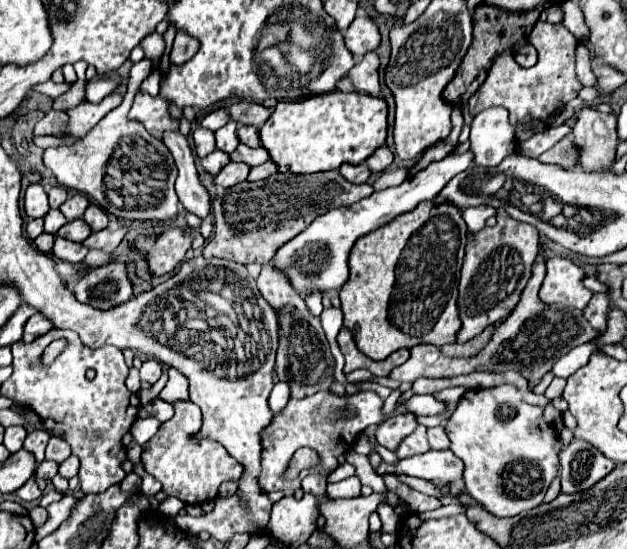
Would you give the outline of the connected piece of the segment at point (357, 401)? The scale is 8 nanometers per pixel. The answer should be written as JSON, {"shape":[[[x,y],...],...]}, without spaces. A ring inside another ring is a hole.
{"shape":[[[316,392],[314,396],[306,398],[290,398],[288,404],[272,416],[272,422],[262,432],[262,468],[258,476],[258,484],[264,492],[284,492],[284,496],[294,496],[300,488],[300,482],[306,474],[330,474],[338,468],[338,458],[350,450],[354,438],[370,424],[378,424],[382,420],[382,400],[376,392],[354,392],[354,394],[332,394],[332,392]],[[302,448],[314,448],[320,454],[320,466],[312,470],[304,470],[296,480],[282,480],[282,472],[290,462],[292,454]]]}

